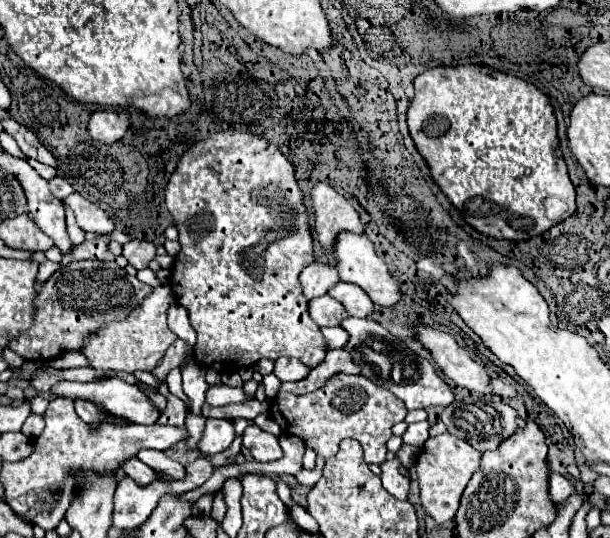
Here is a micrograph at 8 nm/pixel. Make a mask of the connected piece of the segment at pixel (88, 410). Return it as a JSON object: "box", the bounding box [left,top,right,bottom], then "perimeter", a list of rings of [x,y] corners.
{"box":[74,399,106,423],"perimeter":[[[76,399],[74,401],[74,409],[76,413],[82,417],[82,421],[90,423],[90,421],[104,421],[106,417],[96,409],[96,405],[92,405],[90,401],[86,403],[86,399]]]}

